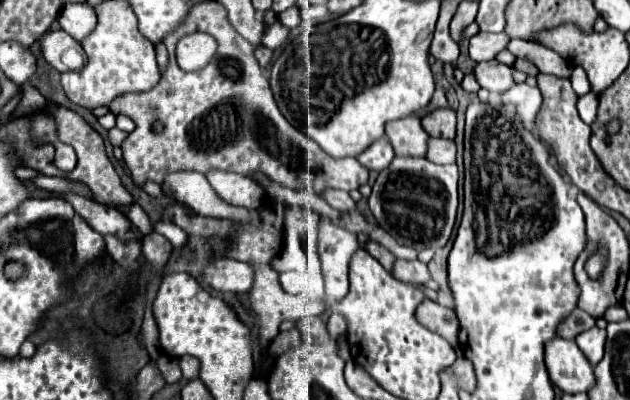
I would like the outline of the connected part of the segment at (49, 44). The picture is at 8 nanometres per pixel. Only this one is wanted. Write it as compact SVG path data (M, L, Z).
M48 30L46 34L42 34L40 38L40 52L44 56L44 60L56 68L58 72L64 72L64 64L62 64L62 52L68 48L76 48L80 54L84 54L82 46L70 36L64 34L64 30Z

